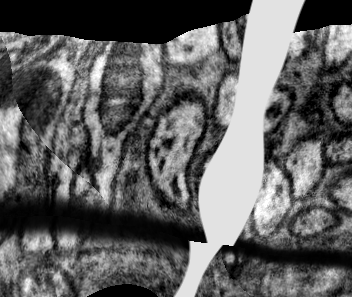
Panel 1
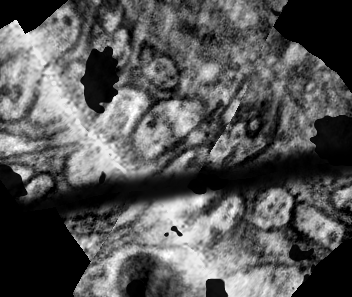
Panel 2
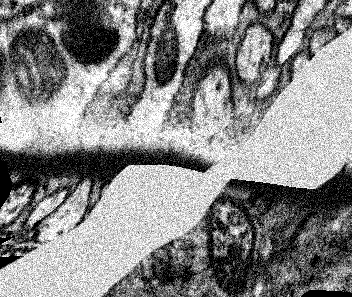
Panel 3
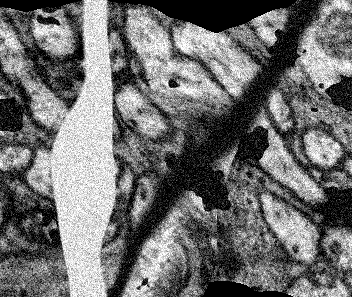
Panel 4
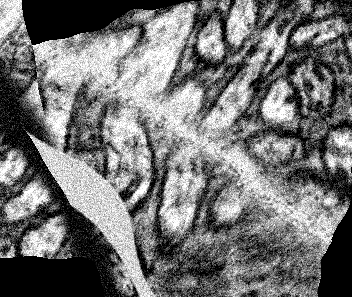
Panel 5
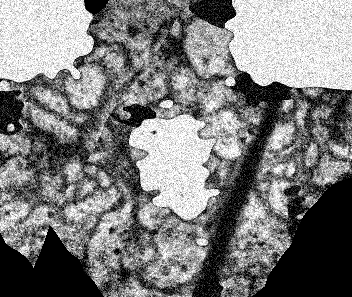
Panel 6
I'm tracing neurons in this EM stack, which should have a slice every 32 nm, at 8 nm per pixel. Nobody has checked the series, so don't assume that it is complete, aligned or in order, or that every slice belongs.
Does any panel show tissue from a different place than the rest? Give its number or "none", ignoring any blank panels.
6

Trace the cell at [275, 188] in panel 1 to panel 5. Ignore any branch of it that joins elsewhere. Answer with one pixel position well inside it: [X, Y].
[183, 186]

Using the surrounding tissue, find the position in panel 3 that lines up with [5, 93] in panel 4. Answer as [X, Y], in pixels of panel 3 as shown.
[300, 57]

